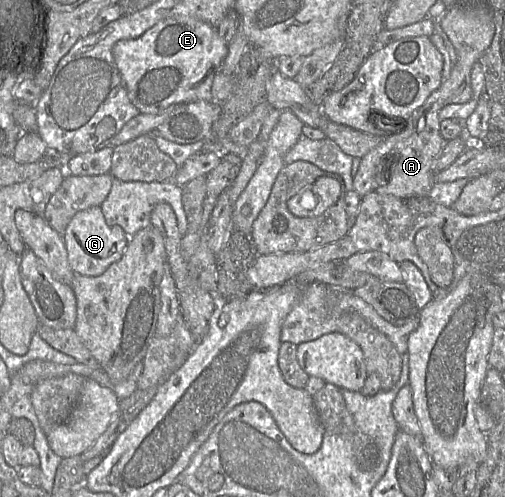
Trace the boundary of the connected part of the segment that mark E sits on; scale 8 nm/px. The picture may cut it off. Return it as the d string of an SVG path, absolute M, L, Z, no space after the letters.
M184 16L159 21L140 37L116 42L112 48L116 66L122 76L128 97L142 114L156 114L169 106L193 101L213 101L211 87L215 73L228 54L228 46L219 36L217 27Z

